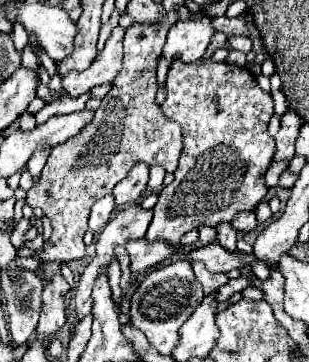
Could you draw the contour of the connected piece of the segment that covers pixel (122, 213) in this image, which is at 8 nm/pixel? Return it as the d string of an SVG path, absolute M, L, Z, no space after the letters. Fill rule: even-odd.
M134 203L134 205L128 205L128 207L118 209L118 211L112 215L112 219L106 223L106 227L102 229L102 233L100 233L100 237L98 237L98 241L96 241L96 255L94 255L94 259L90 261L90 265L84 269L84 273L82 273L82 277L80 277L80 285L78 285L76 293L74 293L74 303L76 303L74 307L76 307L78 319L82 319L84 315L88 315L88 313L92 311L92 285L96 283L96 277L100 277L100 273L108 275L108 265L110 265L112 259L116 259L114 247L116 247L116 245L126 245L126 243L132 241L132 239L144 239L150 221L152 221L152 209L144 209L142 205Z

